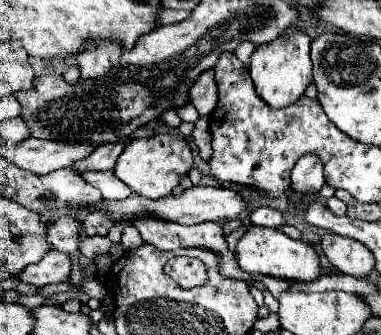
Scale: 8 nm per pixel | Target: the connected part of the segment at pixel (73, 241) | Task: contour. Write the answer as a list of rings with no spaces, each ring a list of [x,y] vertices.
[[[65,215],[63,219],[55,219],[47,223],[47,243],[63,253],[73,253],[79,257],[81,267],[85,268],[93,264],[93,261],[87,257],[81,257],[79,249],[79,229],[81,221],[79,219],[71,219],[69,215]]]

